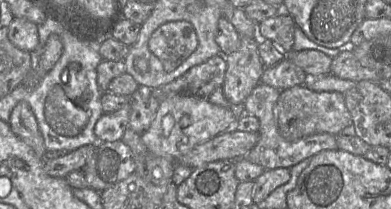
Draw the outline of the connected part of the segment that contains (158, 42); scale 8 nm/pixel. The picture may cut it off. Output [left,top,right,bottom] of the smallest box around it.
[148,20,198,72]

